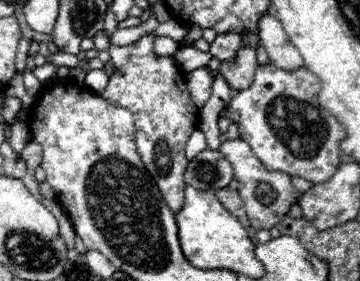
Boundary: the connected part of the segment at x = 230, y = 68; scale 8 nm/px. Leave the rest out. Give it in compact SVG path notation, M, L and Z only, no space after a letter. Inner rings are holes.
M242 46L232 62L224 62L220 66L220 72L230 84L230 88L238 90L238 88L248 88L252 84L256 68L258 68L258 60L254 48Z

